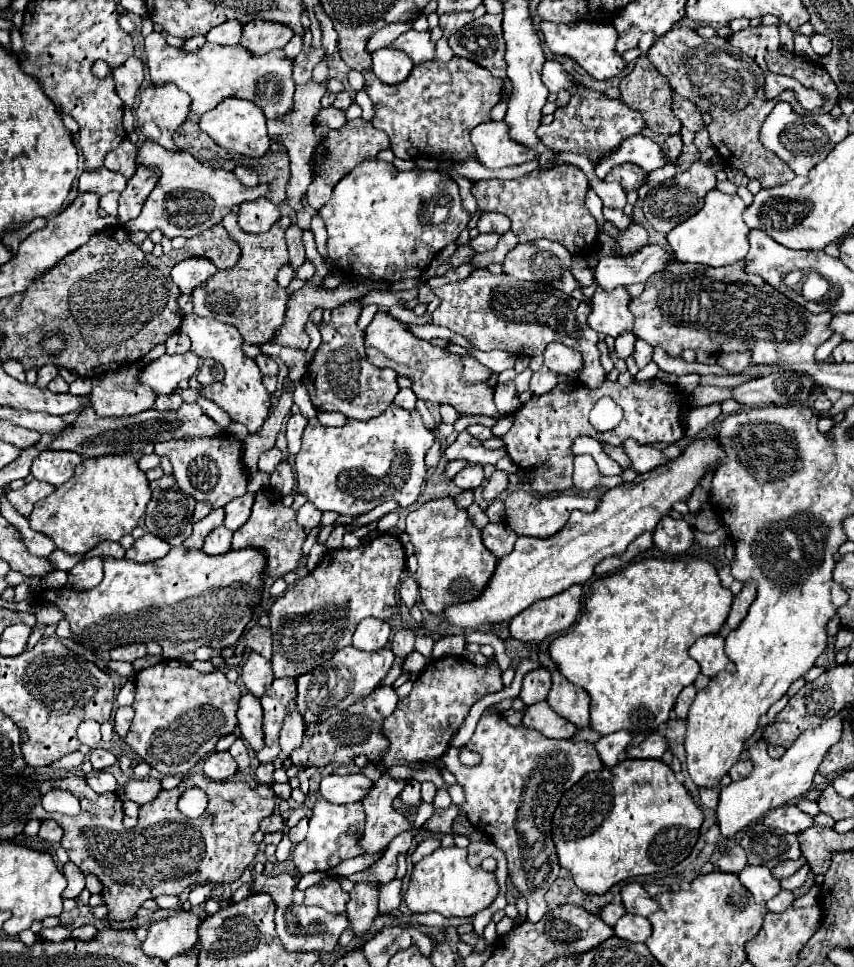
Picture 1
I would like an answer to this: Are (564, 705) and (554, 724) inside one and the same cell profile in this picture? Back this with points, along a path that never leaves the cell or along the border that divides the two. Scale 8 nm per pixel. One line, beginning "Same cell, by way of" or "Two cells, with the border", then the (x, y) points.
Two cells, with the border (546, 701), (551, 706), (551, 709), (555, 710), (555, 713), (571, 720), (571, 723), (578, 726), (578, 734), (572, 740)

